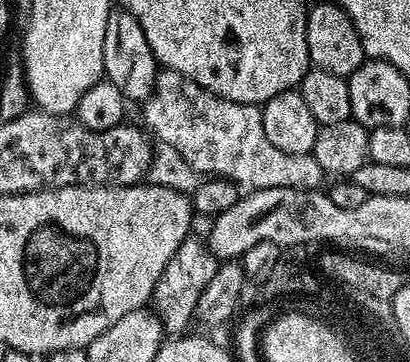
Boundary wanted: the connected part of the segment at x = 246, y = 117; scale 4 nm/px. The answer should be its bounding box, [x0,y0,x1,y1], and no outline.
[141,69,325,191]

